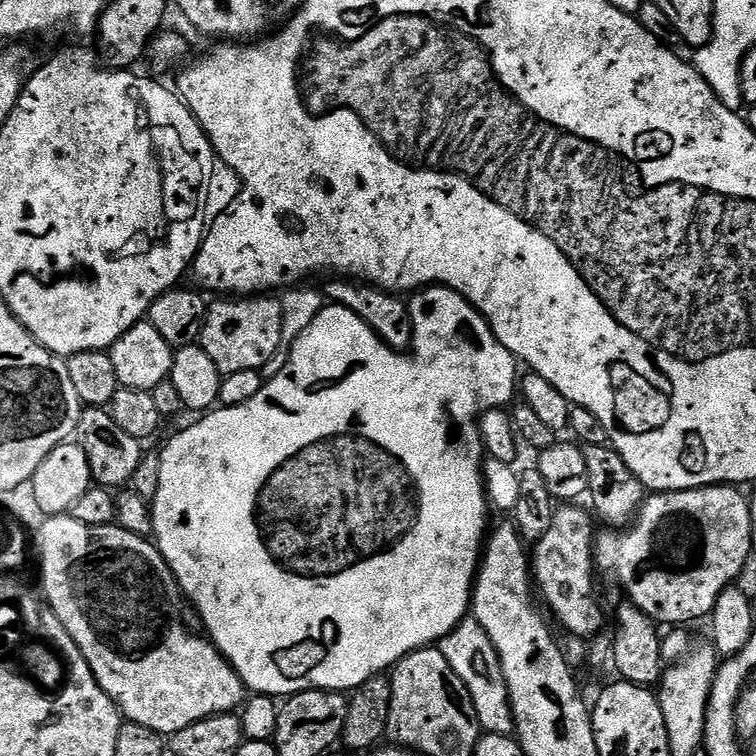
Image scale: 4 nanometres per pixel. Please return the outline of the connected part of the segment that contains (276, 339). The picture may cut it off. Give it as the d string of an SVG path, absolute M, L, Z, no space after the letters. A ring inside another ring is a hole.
M261 294L249 298L216 298L209 303L208 317L204 323L204 329L202 330L198 343L200 347L206 350L206 354L210 354L210 359L214 361L214 366L218 366L221 377L226 377L230 374L238 374L238 370L260 370L266 366L272 358L274 358L275 352L278 350L279 343L282 340L282 308L281 301L268 294Z

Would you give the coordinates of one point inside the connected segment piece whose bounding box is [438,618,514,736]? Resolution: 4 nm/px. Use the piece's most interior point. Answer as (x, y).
(468, 648)

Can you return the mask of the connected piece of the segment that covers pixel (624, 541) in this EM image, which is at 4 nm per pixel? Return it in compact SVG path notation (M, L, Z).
M709 484L707 488L691 488L685 492L657 492L649 495L635 516L635 520L623 530L604 530L594 540L594 564L601 573L613 576L624 587L624 596L629 601L641 608L647 616L656 621L657 625L665 626L688 626L691 620L700 620L711 617L718 602L719 595L728 587L735 585L743 568L749 559L754 556L752 550L752 508L748 500L743 496L741 489L726 484Z

